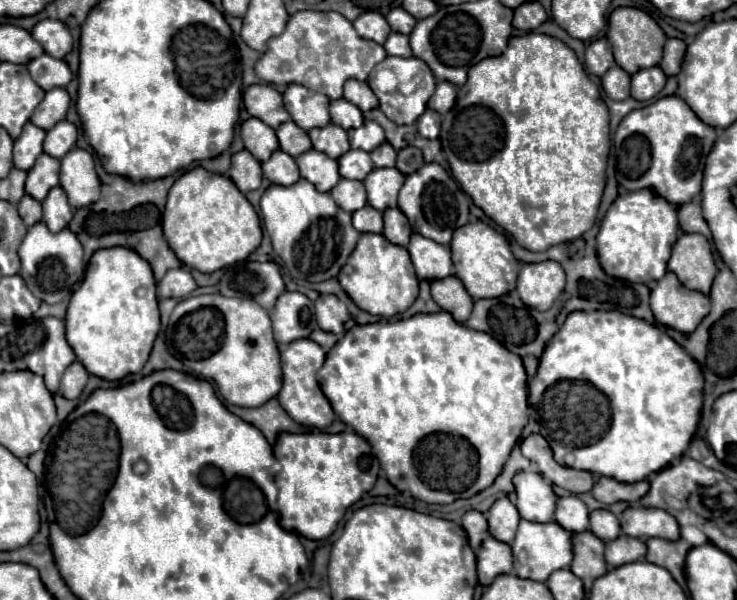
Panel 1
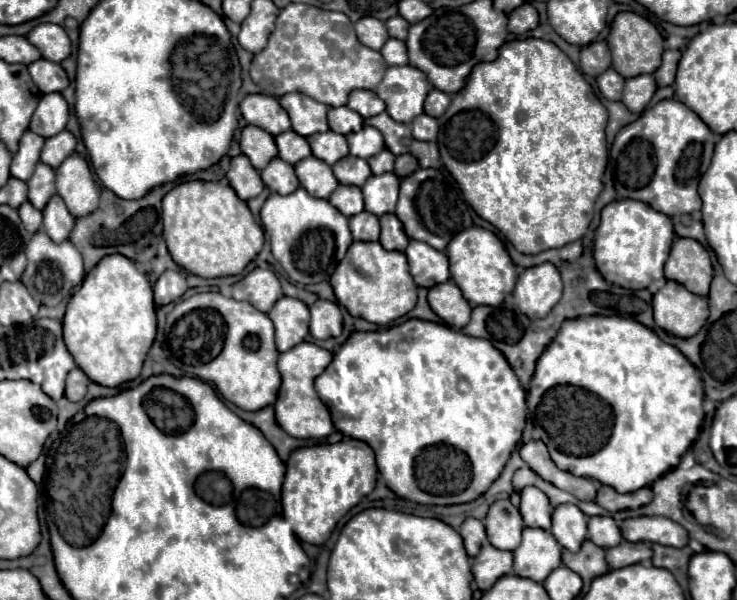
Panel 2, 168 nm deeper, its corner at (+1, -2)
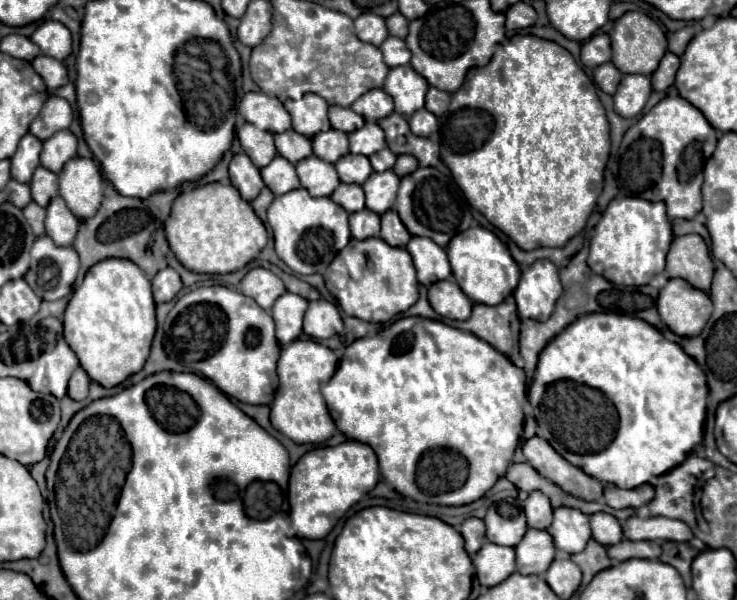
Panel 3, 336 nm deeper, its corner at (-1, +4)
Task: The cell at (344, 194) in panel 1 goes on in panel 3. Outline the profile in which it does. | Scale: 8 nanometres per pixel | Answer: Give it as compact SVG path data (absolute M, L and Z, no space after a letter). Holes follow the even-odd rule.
M339 184L337 190L331 194L331 200L343 206L349 214L365 208L365 194L359 184Z

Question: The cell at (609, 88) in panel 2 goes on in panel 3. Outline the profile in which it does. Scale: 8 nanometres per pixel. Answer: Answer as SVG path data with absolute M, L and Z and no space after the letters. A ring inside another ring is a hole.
M611 62L601 64L601 66L595 70L593 76L595 76L597 86L599 86L603 92L607 92L607 94L615 94L617 86L619 86L619 82L621 82L621 78L623 78L623 74L621 74Z

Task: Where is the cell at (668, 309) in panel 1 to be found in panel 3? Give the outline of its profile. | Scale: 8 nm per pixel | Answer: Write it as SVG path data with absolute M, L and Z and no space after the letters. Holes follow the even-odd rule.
M673 278L659 292L657 310L677 336L697 336L707 324L713 304L705 292L693 288L683 278Z

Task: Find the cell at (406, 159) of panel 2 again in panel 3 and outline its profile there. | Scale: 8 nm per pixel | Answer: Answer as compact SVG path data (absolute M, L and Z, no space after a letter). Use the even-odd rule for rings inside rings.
M401 154L401 156L397 156L397 164L395 164L393 170L395 170L397 176L407 176L407 174L411 174L417 166L419 166L419 162L417 162L415 156L411 156L411 154Z

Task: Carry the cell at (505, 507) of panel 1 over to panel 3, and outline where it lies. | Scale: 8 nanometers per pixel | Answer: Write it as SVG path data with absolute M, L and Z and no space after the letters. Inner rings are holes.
M491 504L483 518L487 526L487 540L499 546L517 546L527 532L525 512L509 504Z

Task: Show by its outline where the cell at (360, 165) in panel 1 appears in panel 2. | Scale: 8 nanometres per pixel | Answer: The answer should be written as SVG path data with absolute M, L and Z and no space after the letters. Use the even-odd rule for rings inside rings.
M355 156L341 158L341 162L333 166L333 172L339 184L347 184L347 186L363 186L365 180L371 176L371 168L367 160Z

